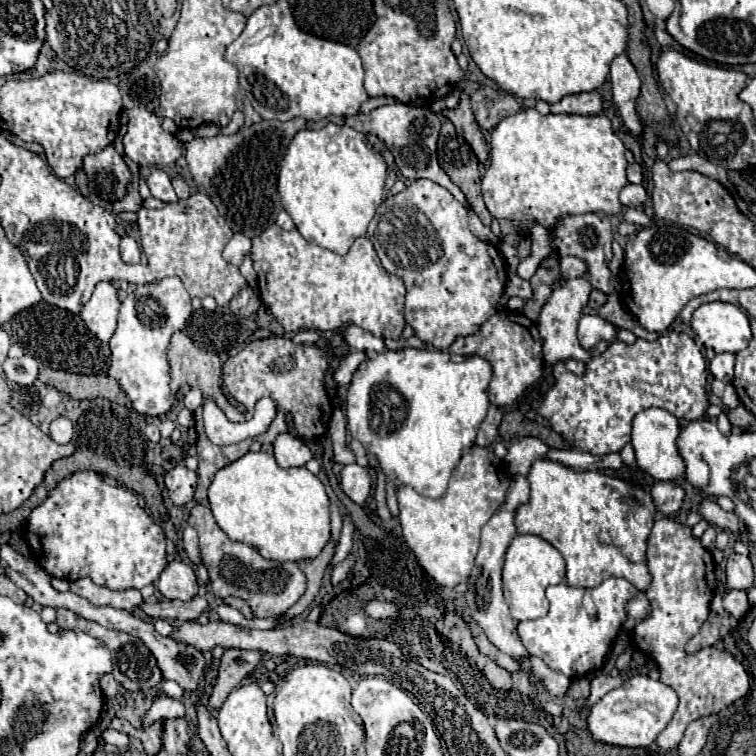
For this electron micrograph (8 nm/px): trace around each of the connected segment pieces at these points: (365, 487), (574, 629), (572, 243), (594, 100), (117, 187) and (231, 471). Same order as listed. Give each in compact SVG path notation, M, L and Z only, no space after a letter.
M359 464L345 466L341 472L341 488L355 504L365 506L373 492L373 484L367 468L361 468Z
M607 578L599 586L589 590L593 604L595 604L595 614L587 614L583 608L583 588L569 586L567 582L561 582L557 586L547 588L547 598L551 602L549 614L537 620L527 620L519 622L517 632L523 642L523 646L529 650L529 654L541 658L551 670L557 670L569 678L583 678L589 672L595 672L603 666L605 656L617 638L617 632L621 624L625 622L625 604L629 598L637 594L637 588L627 582L625 578Z
M597 212L583 214L583 216L567 216L553 230L553 248L559 252L559 256L573 254L573 256L585 260L587 266L589 266L589 276L591 276L593 288L597 288L597 290L601 290L605 294L611 294L611 292L619 290L619 280L607 268L607 262L613 256L611 242L613 242L611 220L605 214L597 214Z
M597 90L571 94L559 100L557 104L551 104L553 114L601 114L601 110L603 110L603 98Z
M113 146L85 156L83 170L87 172L91 192L97 192L103 202L113 204L127 196L127 186L131 184L133 176L123 156Z
M247 452L217 470L209 486L209 506L217 526L237 542L253 546L275 562L315 558L329 542L329 498L323 482L307 468L281 468L271 452Z

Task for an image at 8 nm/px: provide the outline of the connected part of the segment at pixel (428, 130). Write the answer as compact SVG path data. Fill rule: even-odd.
M391 104L391 106L381 106L377 110L371 110L369 114L357 114L357 116L349 116L347 124L363 134L375 134L385 146L387 150L393 154L395 164L401 172L403 178L429 178L437 184L441 184L443 188L447 188L461 204L467 206L467 200L463 196L463 192L449 180L449 176L441 170L439 162L437 162L437 138L439 138L439 128L441 122L439 118L427 110L427 108L417 108L417 106L407 106L407 104Z

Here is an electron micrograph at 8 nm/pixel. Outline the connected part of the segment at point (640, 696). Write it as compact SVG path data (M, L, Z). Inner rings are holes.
M633 676L627 678L619 688L607 692L597 704L589 708L587 728L593 740L613 746L627 746L627 748L645 748L659 732L669 724L677 710L677 694L673 688L659 680L651 680L647 676Z

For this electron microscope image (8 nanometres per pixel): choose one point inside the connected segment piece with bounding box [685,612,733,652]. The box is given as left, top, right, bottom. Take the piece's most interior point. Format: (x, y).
(713, 630)

